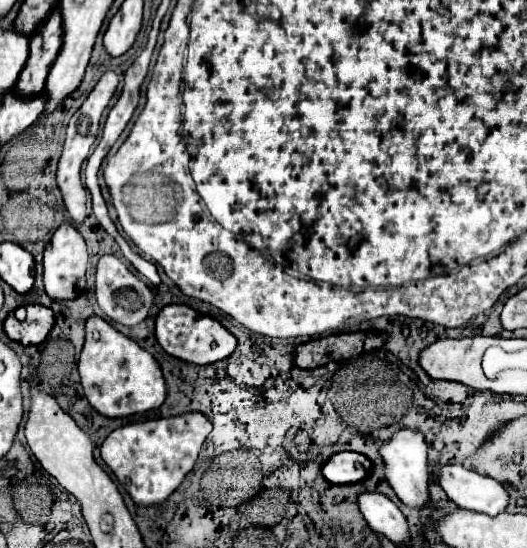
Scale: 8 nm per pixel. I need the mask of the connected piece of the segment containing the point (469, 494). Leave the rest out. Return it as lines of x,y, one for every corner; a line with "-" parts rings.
444,465
438,471
438,483
462,509
480,511
494,517
508,505
508,493
498,481
466,469
464,465

